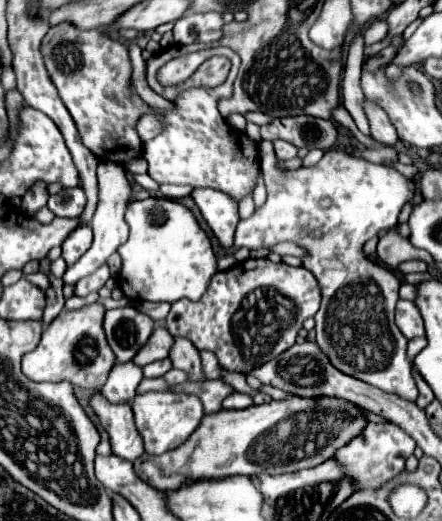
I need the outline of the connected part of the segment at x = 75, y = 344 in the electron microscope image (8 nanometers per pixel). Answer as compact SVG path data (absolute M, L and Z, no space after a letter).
M90 304L72 312L62 310L42 332L38 348L22 358L22 372L34 382L68 380L70 384L80 388L100 390L106 384L112 366L116 364L114 352L110 352L110 346L106 344L106 336L102 332L104 312L106 310L100 304Z

